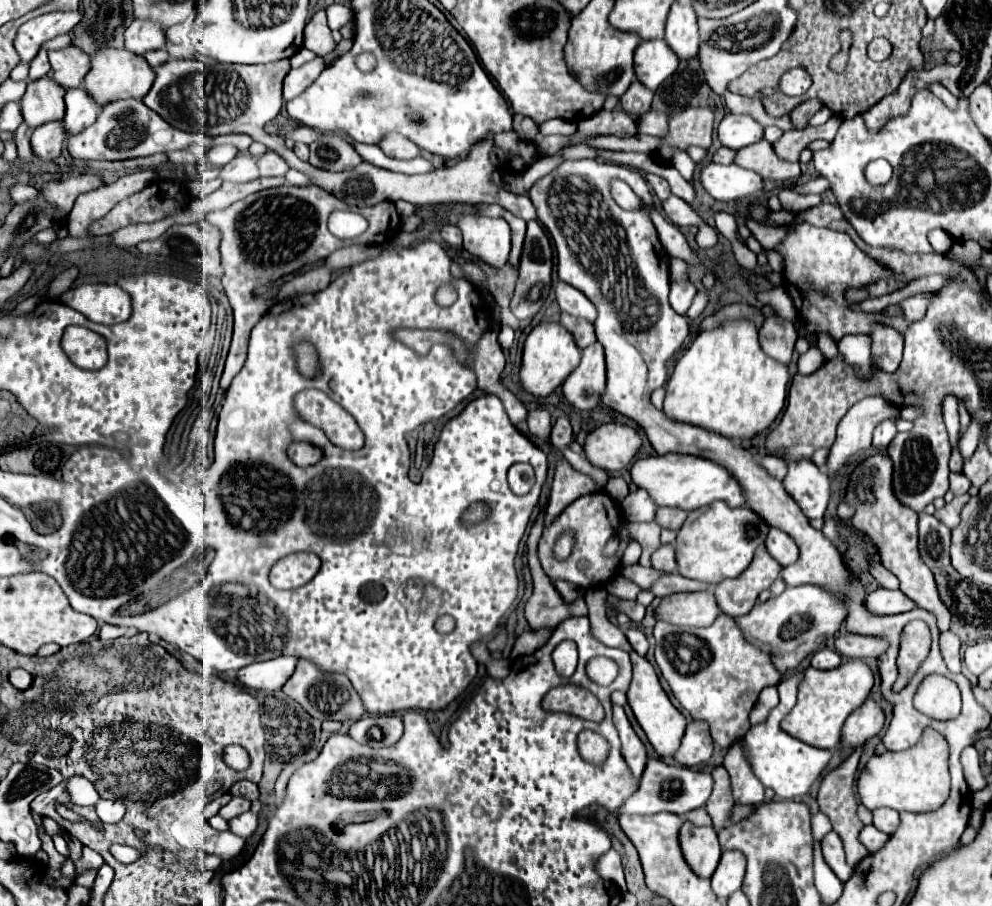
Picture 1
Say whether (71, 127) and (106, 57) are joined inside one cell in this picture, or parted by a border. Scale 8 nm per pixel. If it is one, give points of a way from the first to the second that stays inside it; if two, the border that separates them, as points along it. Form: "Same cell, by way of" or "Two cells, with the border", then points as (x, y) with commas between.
Two cells, with the border (83, 85), (92, 94), (94, 101), (97, 101), (100, 105), (103, 106)

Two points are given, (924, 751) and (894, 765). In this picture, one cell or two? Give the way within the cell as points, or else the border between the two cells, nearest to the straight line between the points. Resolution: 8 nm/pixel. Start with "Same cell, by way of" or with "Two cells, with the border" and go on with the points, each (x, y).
Same cell, by way of (913, 773)

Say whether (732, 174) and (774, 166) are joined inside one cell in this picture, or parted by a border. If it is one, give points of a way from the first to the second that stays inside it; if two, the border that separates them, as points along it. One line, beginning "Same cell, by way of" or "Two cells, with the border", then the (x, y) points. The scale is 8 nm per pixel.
Two cells, with the border (734, 163), (762, 174), (762, 177), (765, 177), (767, 182)

